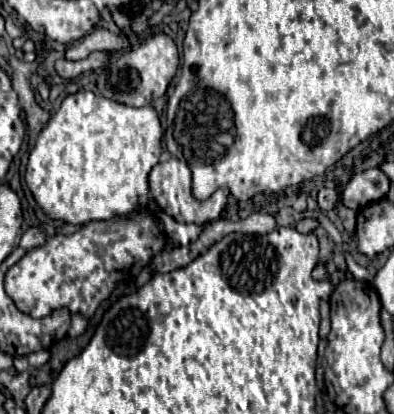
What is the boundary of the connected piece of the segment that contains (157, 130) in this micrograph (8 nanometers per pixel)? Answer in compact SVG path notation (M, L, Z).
M77 91L69 97L63 99L59 111L49 119L49 123L41 129L39 137L37 137L37 143L29 155L29 163L27 163L27 171L25 171L25 181L35 197L35 201L43 207L43 211L53 217L53 219L59 219L59 221L65 221L65 223L71 223L71 225L83 225L83 223L89 223L89 221L97 221L97 219L111 219L115 215L128 215L131 212L138 211L147 207L149 202L149 173L151 169L159 163L159 155L161 155L161 137L163 137L163 129L161 129L161 123L159 123L159 115L155 111L153 105L147 105L147 107L127 107L123 103L117 103L117 101L111 101L111 99L105 99L105 97L97 97L95 93L91 91Z

